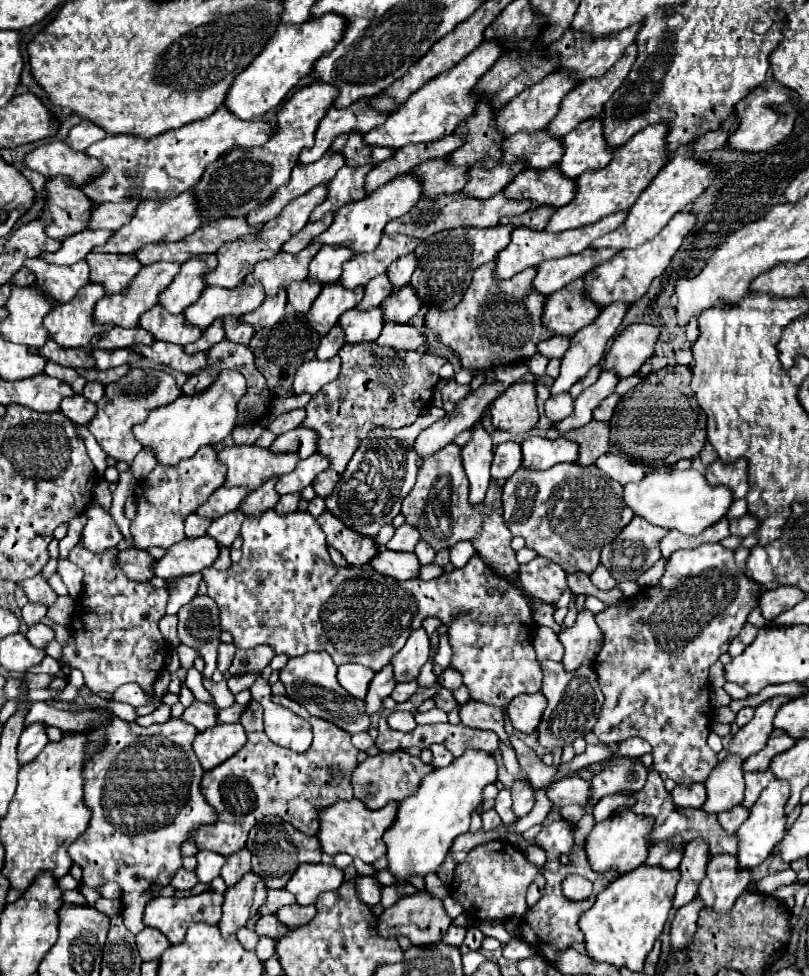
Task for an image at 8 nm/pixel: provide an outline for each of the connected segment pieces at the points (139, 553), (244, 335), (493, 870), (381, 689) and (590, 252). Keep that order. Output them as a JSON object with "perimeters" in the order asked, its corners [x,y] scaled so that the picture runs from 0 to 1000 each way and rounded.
{"perimeters":[[[[168,561],[151,564],[146,568],[146,576],[161,594],[185,596],[190,592],[190,584],[188,584],[190,572],[180,564],[168,564]]],[[[292,324],[277,326],[277,338],[279,338],[282,348],[297,350],[297,352],[307,352],[309,346],[314,344],[314,336],[309,336],[309,332],[297,330],[297,326],[292,326]]],[[[611,861],[581,871],[576,881],[564,887],[556,916],[574,928],[576,936],[586,939],[586,943],[625,943],[633,939],[645,941],[653,932],[650,912],[658,906],[660,898],[670,893],[672,889],[655,885],[643,871],[633,869],[628,863]]],[[[480,680],[470,689],[465,689],[465,693],[455,705],[455,713],[450,719],[452,719],[452,725],[457,732],[462,732],[472,725],[472,717],[485,711],[487,703],[489,703],[487,686],[485,686],[485,680]]],[[[727,254],[712,262],[700,262],[690,266],[675,266],[665,270],[665,281],[660,285],[660,295],[672,303],[685,301],[712,285],[724,283],[732,275],[754,266],[764,256],[761,254]]]]}

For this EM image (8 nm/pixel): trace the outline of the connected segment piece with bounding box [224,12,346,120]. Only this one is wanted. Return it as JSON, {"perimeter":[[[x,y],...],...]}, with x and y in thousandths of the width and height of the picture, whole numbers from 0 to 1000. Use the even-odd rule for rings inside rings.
{"perimeter":[[[400,14],[396,18],[383,18],[376,25],[349,25],[341,37],[331,43],[331,49],[316,57],[316,61],[297,76],[292,78],[287,90],[279,98],[282,113],[299,123],[321,121],[336,113],[344,111],[344,107],[351,102],[351,98],[376,80],[386,74],[393,59],[410,53],[418,41],[425,37],[428,18],[420,14]]]}

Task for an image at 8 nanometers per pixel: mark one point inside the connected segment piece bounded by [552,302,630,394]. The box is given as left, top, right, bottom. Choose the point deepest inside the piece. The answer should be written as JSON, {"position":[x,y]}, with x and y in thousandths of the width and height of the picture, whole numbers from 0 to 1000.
{"position":[726,357]}

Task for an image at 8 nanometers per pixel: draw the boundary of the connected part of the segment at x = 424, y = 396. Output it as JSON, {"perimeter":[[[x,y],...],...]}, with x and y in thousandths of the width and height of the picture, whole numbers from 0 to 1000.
{"perimeter":[[[465,350],[425,352],[418,363],[423,367],[420,385],[383,410],[378,416],[381,426],[373,434],[396,445],[393,463],[408,469],[408,480],[388,494],[391,506],[398,510],[410,504],[445,451],[450,451],[460,439],[499,439],[512,434],[519,422],[532,416],[536,398],[544,391],[541,379],[554,371],[532,361],[489,359],[482,355],[467,355]]]}

